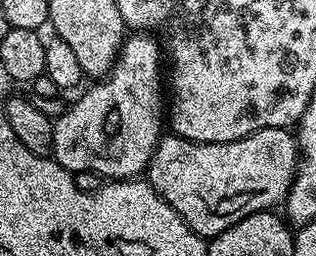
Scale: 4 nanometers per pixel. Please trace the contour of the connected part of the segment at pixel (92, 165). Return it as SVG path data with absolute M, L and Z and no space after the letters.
M129 35L112 71L99 82L89 83L92 85L85 87L79 93L81 96L55 118L54 159L73 174L93 172L109 181L139 177L147 169L162 137L160 64L162 68L162 49L151 35Z

